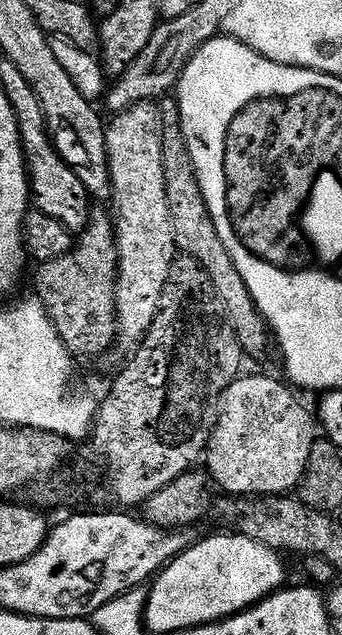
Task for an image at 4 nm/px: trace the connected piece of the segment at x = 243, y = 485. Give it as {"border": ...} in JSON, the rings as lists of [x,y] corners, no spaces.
{"border":[[[242,374],[234,380],[225,392],[217,425],[209,435],[209,446],[203,457],[204,467],[212,483],[225,491],[222,493],[233,498],[283,496],[292,493],[292,488],[294,491],[300,485],[301,479],[305,477],[313,444],[319,439],[319,428],[314,413],[312,416],[296,395],[300,396],[288,383],[280,384],[273,376]]]}

